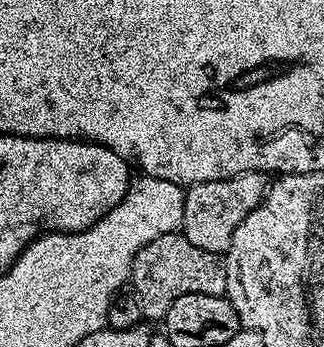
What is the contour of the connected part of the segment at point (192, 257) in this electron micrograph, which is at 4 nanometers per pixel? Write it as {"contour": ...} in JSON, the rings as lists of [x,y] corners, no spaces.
{"contour":[[[180,231],[168,232],[155,238],[155,242],[147,242],[147,246],[135,254],[131,288],[132,284],[131,292],[142,317],[146,321],[160,321],[167,314],[171,302],[185,294],[222,297],[225,293],[224,265],[218,253],[195,248]]]}

